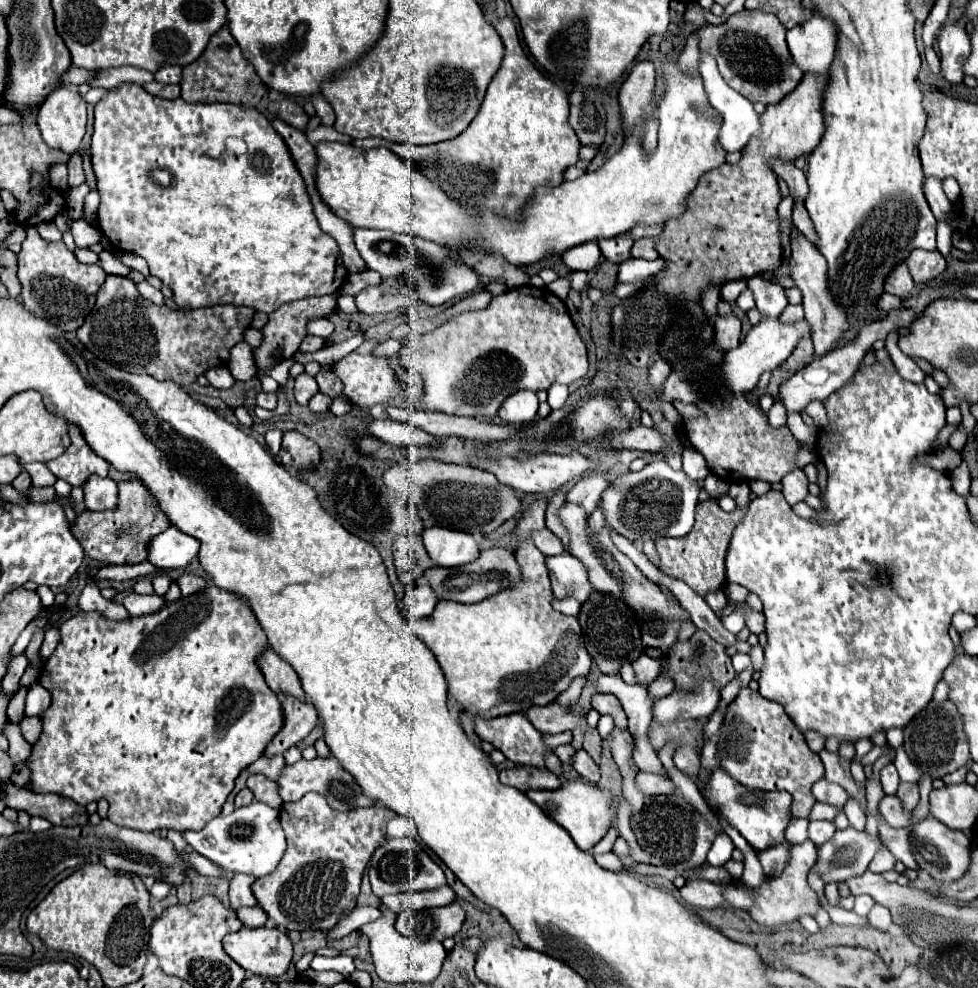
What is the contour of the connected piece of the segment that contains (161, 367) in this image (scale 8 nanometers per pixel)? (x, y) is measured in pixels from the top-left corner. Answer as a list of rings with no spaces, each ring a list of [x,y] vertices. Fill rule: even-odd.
[[[108,275],[96,295],[94,309],[90,311],[80,331],[76,331],[76,337],[98,359],[122,371],[146,373],[158,381],[174,381],[176,385],[190,385],[208,367],[224,367],[228,363],[228,351],[232,345],[242,341],[242,333],[250,325],[252,315],[254,311],[250,307],[236,307],[236,305],[216,305],[216,307],[190,309],[190,311],[188,309],[174,311],[170,307],[156,307],[144,301],[144,297],[136,289],[136,283],[130,277]]]

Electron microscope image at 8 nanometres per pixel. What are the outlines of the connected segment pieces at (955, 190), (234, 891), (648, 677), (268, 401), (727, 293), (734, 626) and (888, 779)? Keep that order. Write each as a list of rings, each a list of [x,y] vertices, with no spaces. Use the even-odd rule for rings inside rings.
[[[944,179],[942,183],[944,183],[944,193],[946,193],[946,197],[948,197],[952,203],[956,203],[960,197],[960,187],[957,181],[954,181],[954,179]]]
[[[236,873],[236,875],[232,877],[232,881],[230,881],[230,891],[228,891],[230,907],[232,907],[232,909],[254,907],[254,905],[258,905],[258,901],[256,901],[254,895],[252,895],[252,889],[250,889],[252,883],[254,883],[252,875]]]
[[[640,655],[632,663],[632,667],[636,671],[638,683],[644,685],[644,687],[648,687],[662,673],[662,661],[660,659],[654,659],[654,657],[648,657],[648,655]]]
[[[256,393],[256,407],[262,407],[262,409],[274,409],[276,407],[276,395],[274,393]]]
[[[734,280],[730,281],[730,283],[724,283],[722,285],[722,291],[720,291],[720,295],[722,295],[722,299],[724,301],[734,301],[740,293],[742,293],[742,289],[746,287],[745,280]]]
[[[734,611],[732,615],[724,617],[724,619],[722,619],[722,625],[724,625],[724,627],[730,631],[730,633],[734,633],[734,635],[736,635],[740,629],[744,629],[744,627],[746,627],[742,611]]]
[[[888,763],[886,767],[882,767],[880,777],[882,777],[882,789],[884,789],[884,793],[886,793],[886,795],[896,793],[896,787],[898,787],[900,779],[898,779],[898,771],[896,771],[894,763]]]

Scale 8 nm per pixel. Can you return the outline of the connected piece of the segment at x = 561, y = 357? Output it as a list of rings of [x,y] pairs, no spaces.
[[[518,287],[510,289],[490,301],[490,305],[482,311],[466,311],[442,327],[426,333],[422,337],[422,347],[412,347],[410,339],[406,339],[406,347],[400,353],[402,365],[410,373],[418,373],[424,379],[424,399],[422,405],[426,411],[442,411],[448,415],[482,415],[494,417],[502,405],[502,401],[516,393],[518,389],[540,391],[548,389],[554,381],[570,385],[576,379],[582,379],[588,373],[588,357],[586,345],[578,335],[576,325],[570,319],[570,313],[554,293],[546,287]]]

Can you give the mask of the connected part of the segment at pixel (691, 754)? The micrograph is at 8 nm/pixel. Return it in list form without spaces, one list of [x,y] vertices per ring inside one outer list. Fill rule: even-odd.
[[[680,747],[680,749],[676,751],[676,755],[674,755],[674,765],[676,765],[682,773],[686,773],[686,775],[690,775],[690,777],[696,777],[698,771],[700,771],[700,761],[698,761],[696,751],[694,751],[692,747]]]

